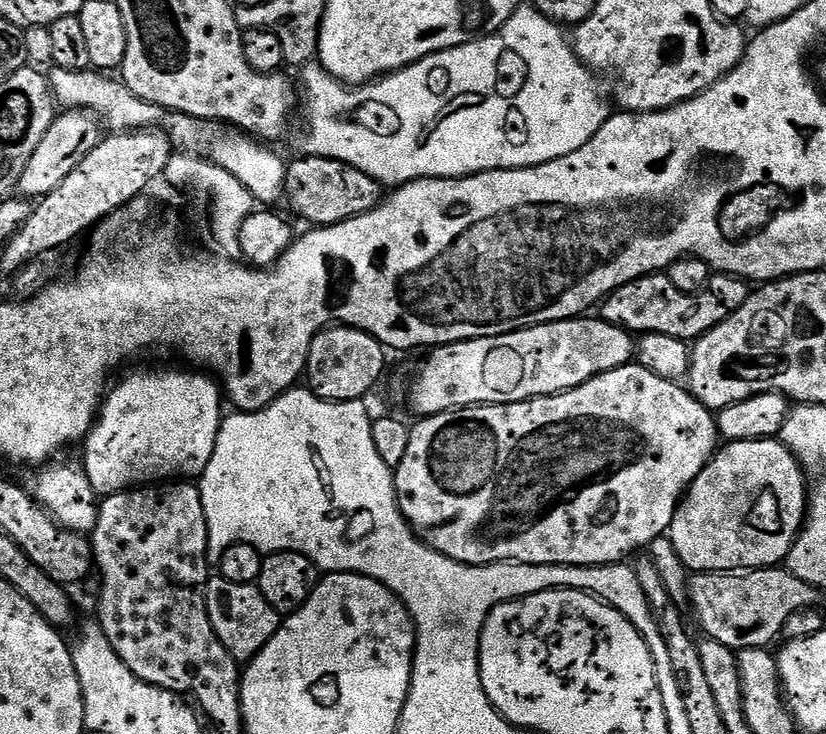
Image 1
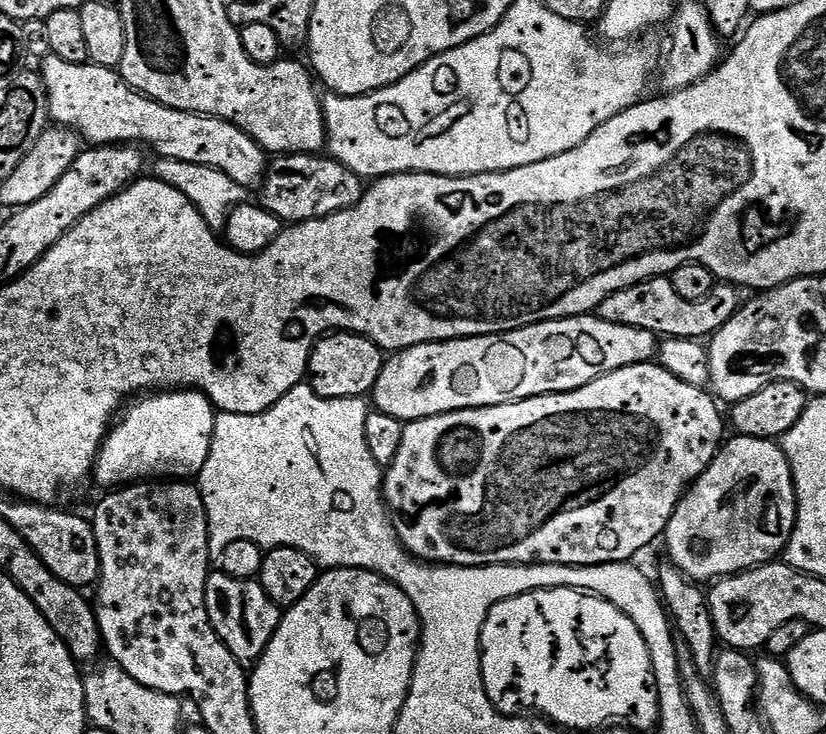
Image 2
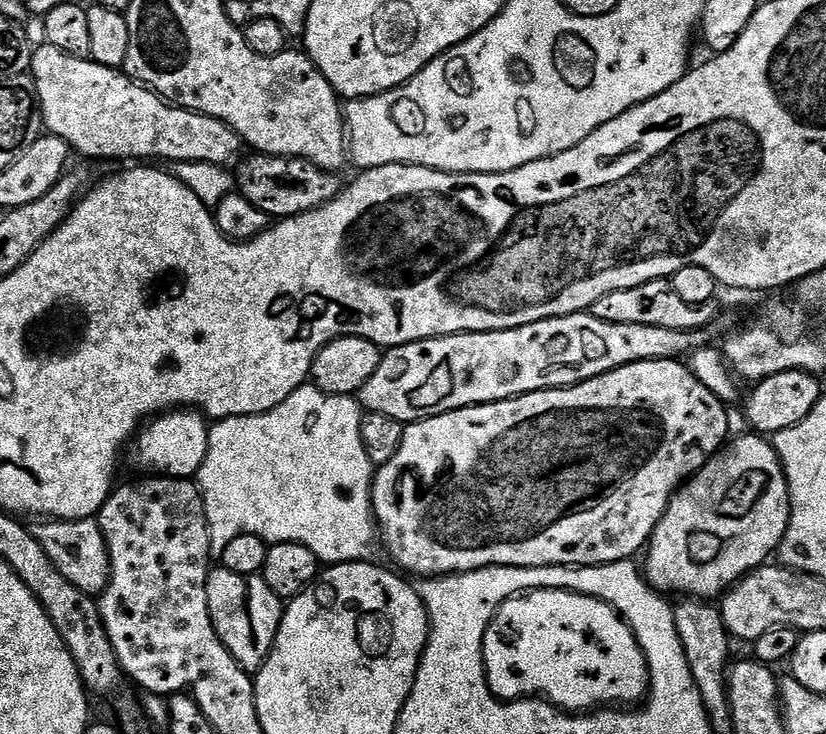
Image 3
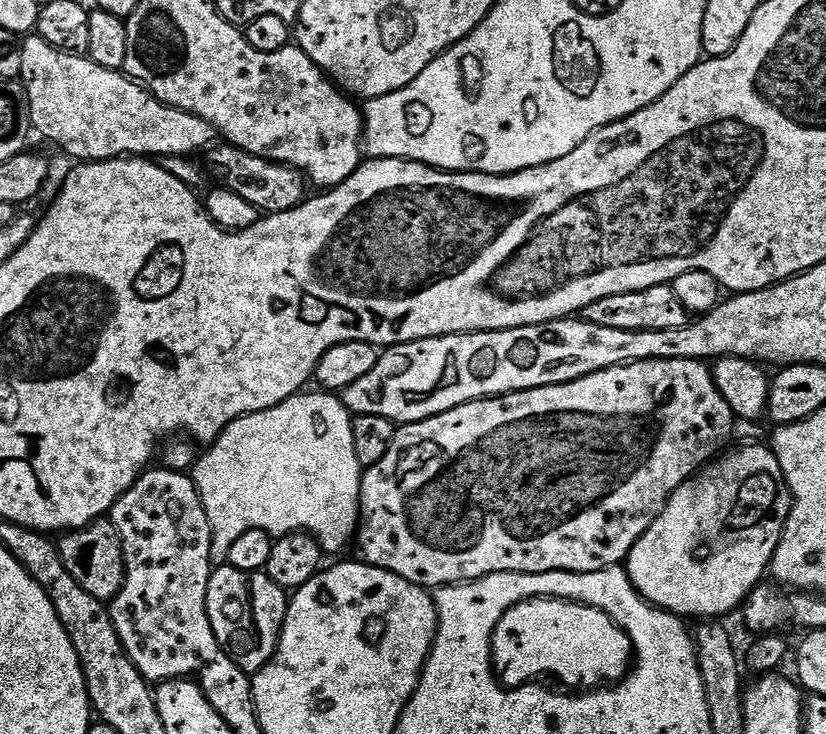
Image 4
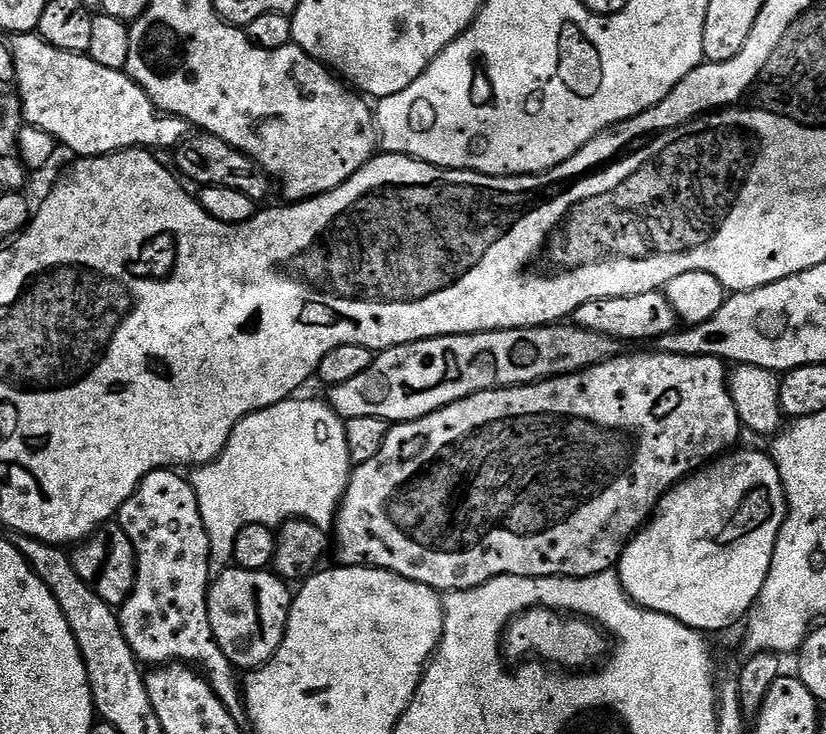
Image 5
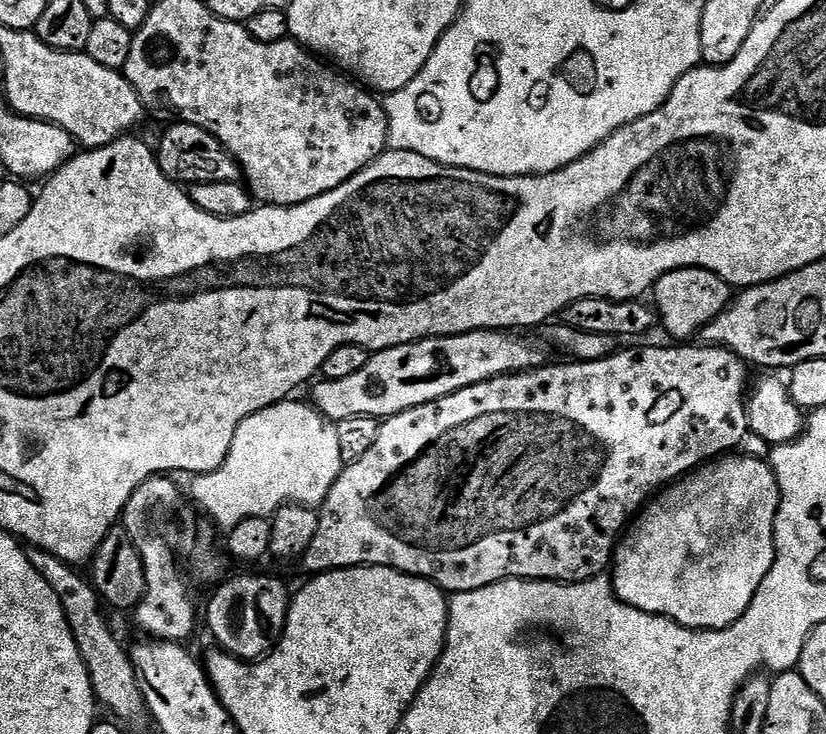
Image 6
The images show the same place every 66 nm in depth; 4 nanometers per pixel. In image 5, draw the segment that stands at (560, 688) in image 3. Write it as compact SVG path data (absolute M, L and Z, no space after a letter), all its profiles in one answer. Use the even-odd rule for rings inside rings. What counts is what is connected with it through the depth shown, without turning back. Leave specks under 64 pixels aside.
M530 608L527 612L521 612L507 628L504 629L502 637L502 651L509 661L524 662L529 658L539 658L552 666L561 666L564 668L575 668L574 666L587 667L592 660L601 658L607 653L608 645L605 633L591 621L581 617L561 614L550 608Z

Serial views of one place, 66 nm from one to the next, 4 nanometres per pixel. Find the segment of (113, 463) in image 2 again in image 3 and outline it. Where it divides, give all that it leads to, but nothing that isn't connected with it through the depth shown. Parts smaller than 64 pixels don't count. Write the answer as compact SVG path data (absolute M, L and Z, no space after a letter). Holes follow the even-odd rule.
M172 410L157 415L135 441L136 460L148 471L145 473L156 478L187 480L195 477L206 458L209 427L209 421L196 410Z

